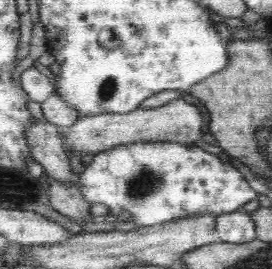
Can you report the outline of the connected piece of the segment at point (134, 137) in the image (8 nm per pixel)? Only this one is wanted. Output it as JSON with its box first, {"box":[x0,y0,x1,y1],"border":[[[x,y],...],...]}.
{"box":[60,98,204,155],"border":[[[178,98],[155,109],[138,108],[124,114],[82,116],[76,120],[74,125],[60,129],[60,135],[62,147],[68,155],[74,151],[78,151],[82,155],[96,155],[98,152],[137,141],[178,142],[179,144],[190,145],[202,138],[202,127],[204,127],[202,111],[197,106],[190,105],[190,103]]]}

